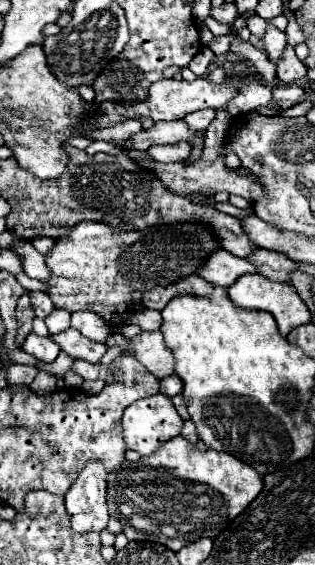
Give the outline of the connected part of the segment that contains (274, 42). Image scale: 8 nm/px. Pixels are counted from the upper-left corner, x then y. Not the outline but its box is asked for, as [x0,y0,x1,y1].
[262,21,286,63]

